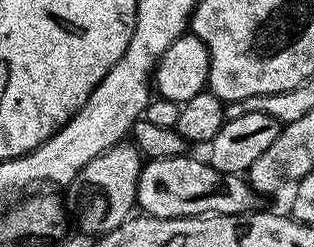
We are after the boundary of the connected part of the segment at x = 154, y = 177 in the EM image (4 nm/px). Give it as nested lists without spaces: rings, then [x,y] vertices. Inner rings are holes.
[[[185,154],[182,156],[175,156],[174,158],[154,159],[148,160],[140,169],[140,177],[138,178],[138,186],[136,187],[136,203],[139,211],[144,211],[145,217],[151,218],[153,221],[160,221],[162,219],[190,219],[197,216],[229,216],[230,214],[242,214],[243,212],[253,211],[257,207],[256,200],[258,200],[258,193],[251,187],[247,179],[243,175],[234,172],[219,172],[212,167],[211,163],[192,158],[192,155]]]

